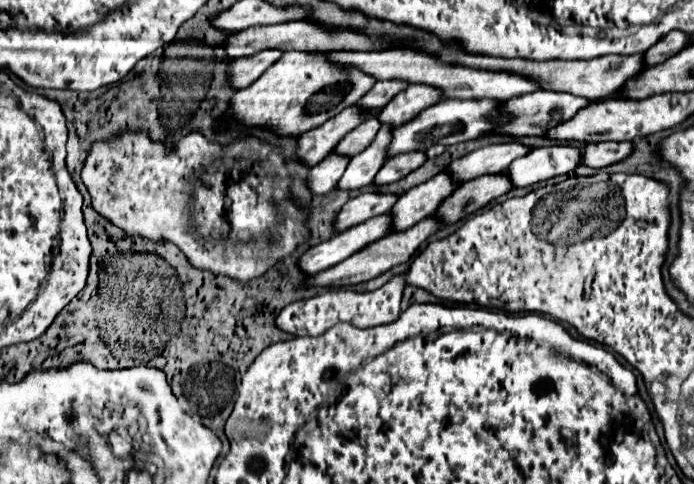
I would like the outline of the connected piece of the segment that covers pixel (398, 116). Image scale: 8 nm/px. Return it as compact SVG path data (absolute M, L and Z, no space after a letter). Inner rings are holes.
M408 85L376 115L376 119L382 125L404 125L404 121L410 121L420 109L434 105L438 99L440 97L436 97L432 89L424 89L424 85Z

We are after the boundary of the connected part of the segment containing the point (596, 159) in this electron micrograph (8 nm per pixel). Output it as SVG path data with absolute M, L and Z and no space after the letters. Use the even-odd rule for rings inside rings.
M592 143L582 147L582 155L580 155L580 165L588 165L594 169L602 169L608 167L616 161L622 161L624 157L628 157L632 153L632 143Z

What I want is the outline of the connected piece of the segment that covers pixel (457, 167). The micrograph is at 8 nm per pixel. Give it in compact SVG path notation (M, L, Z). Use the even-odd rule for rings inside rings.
M498 143L480 147L452 161L446 167L446 173L452 177L454 183L466 183L482 175L502 173L508 167L508 163L512 163L516 157L522 157L524 153L528 153L528 147L520 143Z

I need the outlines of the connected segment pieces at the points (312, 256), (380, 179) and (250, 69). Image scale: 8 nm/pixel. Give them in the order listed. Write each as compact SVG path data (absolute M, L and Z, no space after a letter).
M388 213L384 217L374 217L372 221L364 221L360 227L346 229L344 233L332 235L328 241L310 247L300 259L298 259L298 269L306 275L314 275L318 271L328 269L330 265L336 265L350 255L358 253L366 245L374 243L376 239L388 235L392 217Z
M404 153L400 157L392 157L392 161L386 161L378 175L374 177L376 185L390 185L400 179L404 179L408 173L416 171L426 161L424 153Z
M268 49L264 53L256 53L252 57L242 57L236 59L228 65L228 85L232 89L244 89L250 83L254 83L272 63L276 63L280 59L280 51L278 49Z

